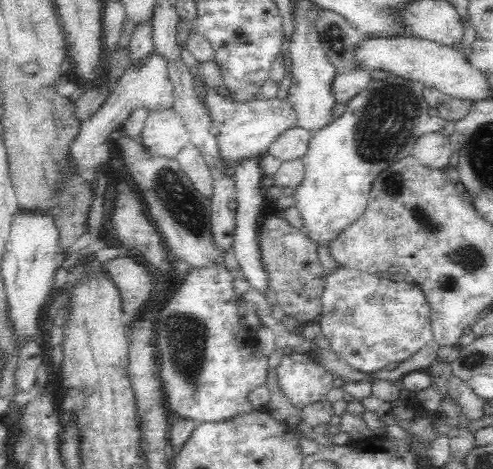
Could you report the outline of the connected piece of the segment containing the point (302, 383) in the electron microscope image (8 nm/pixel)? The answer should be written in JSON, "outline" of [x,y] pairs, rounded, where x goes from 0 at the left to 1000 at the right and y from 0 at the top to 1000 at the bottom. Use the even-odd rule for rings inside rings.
{"outline":[[[623,753],[576,757],[558,785],[560,823],[572,844],[604,870],[661,851],[680,808]]]}

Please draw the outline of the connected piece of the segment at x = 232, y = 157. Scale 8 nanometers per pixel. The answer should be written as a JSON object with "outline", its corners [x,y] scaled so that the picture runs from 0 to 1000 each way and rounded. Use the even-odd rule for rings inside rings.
{"outline":[[[377,100],[365,113],[373,122],[385,156],[398,164],[398,175],[412,190],[412,207],[428,245],[428,264],[442,275],[436,288],[440,341],[448,345],[452,358],[483,354],[507,337],[523,337],[527,328],[544,320],[546,303],[564,284],[598,267],[596,237],[580,211],[568,213],[562,205],[542,211],[531,205],[527,211],[495,213],[495,217],[479,211],[462,213],[438,192],[438,186],[426,183],[418,175],[406,156],[406,128]]]}

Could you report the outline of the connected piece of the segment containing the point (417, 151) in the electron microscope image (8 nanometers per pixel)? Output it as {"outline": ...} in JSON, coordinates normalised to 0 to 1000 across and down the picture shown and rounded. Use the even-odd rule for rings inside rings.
{"outline":[[[866,281],[842,299],[836,328],[860,352],[905,362],[917,324],[909,288]]]}

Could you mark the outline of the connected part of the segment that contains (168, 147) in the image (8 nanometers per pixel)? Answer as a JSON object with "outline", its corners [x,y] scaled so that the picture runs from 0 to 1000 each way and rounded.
{"outline":[[[345,228],[302,235],[282,281],[282,301],[308,328],[355,335],[385,303],[385,292],[369,252]]]}

